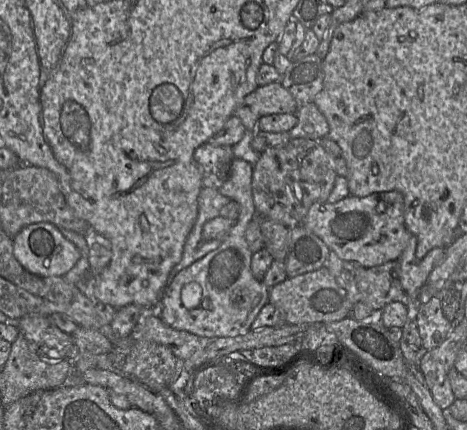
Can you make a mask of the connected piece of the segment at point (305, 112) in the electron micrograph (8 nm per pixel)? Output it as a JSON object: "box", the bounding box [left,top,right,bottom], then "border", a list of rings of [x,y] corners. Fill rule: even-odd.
{"box":[288,103,328,140],"border":[[[315,103],[299,105],[295,114],[297,124],[288,131],[291,138],[319,140],[328,136],[328,122]]]}

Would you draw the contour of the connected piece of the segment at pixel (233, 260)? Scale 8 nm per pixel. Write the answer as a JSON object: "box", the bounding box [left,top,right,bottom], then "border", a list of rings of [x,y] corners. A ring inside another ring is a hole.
{"box":[157,158,270,339],"border":[[[233,158],[229,176],[218,191],[239,204],[239,216],[219,247],[179,271],[166,286],[157,314],[171,328],[211,339],[244,335],[251,331],[252,322],[268,303],[270,288],[252,275],[253,253],[245,239],[246,228],[256,215],[252,173],[249,162]]]}

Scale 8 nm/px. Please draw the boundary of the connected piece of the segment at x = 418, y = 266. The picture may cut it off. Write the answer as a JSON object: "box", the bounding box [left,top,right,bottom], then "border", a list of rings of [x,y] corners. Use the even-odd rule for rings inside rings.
{"box":[397,234,446,301],"border":[[[412,234],[404,251],[397,259],[397,278],[403,290],[414,301],[418,301],[422,287],[427,283],[431,271],[443,260],[446,247],[431,249],[422,259],[415,255],[417,238]]]}

